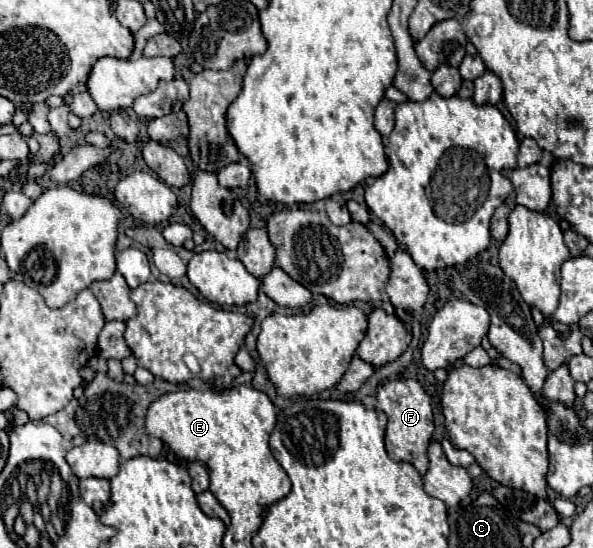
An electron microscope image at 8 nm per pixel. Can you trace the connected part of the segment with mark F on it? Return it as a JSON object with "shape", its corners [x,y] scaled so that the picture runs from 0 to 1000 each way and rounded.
{"shape":[[[698,692],[651,695],[644,706],[637,706],[634,746],[648,750],[654,761],[648,805],[651,805],[651,823],[658,830],[658,838],[695,845],[702,852],[702,859],[708,867],[715,867],[722,859],[718,819],[722,819],[722,808],[728,801],[728,786],[734,783],[728,735],[725,735],[722,717]]]}

